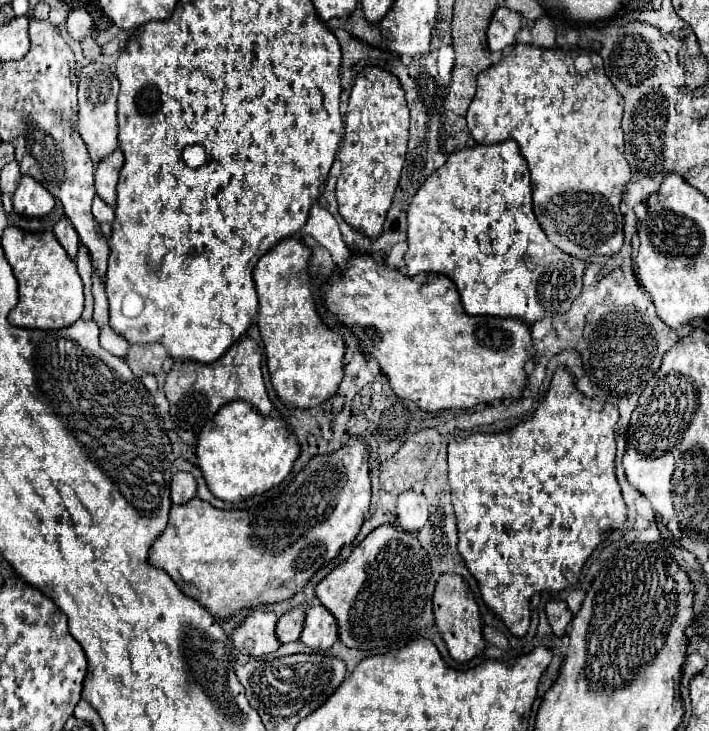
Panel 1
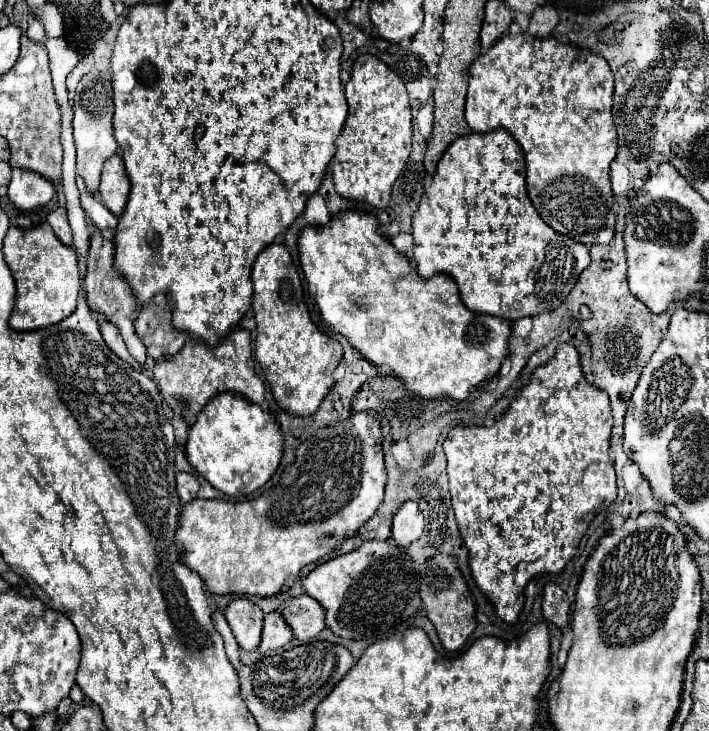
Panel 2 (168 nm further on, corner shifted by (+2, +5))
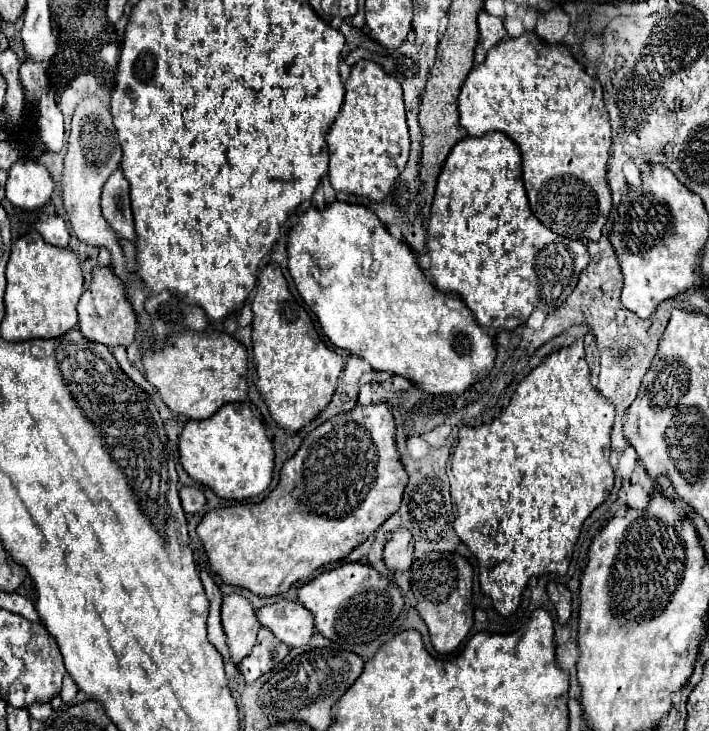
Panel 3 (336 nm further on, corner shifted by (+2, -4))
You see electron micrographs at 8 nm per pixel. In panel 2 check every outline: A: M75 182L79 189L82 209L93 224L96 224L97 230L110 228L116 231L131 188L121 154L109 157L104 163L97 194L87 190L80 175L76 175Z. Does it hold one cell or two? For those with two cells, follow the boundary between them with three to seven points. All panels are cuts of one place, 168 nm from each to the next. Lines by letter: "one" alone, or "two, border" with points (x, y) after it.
A: two, border (97, 193), (101, 202), (118, 218)

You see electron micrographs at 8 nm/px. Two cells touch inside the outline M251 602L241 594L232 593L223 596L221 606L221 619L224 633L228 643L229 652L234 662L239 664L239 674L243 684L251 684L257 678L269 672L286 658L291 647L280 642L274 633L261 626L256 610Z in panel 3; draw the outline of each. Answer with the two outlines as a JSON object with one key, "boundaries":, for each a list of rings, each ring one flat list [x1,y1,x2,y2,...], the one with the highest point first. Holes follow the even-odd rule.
{"boundaries":[[[241,594,223,596,221,619,234,662,239,662,251,654,261,625,251,602]],[[261,626,251,654,239,662,239,674,243,684,251,684,272,670,286,658,290,649,266,626]]]}

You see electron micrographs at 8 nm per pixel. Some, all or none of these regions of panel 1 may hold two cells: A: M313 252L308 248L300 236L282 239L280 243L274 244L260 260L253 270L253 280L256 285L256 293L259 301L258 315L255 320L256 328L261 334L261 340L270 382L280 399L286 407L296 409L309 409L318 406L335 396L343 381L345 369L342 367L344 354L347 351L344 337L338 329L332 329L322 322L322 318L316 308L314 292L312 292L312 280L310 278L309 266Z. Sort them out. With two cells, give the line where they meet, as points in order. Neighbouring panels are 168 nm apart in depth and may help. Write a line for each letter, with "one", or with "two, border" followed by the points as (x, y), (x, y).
A: one

